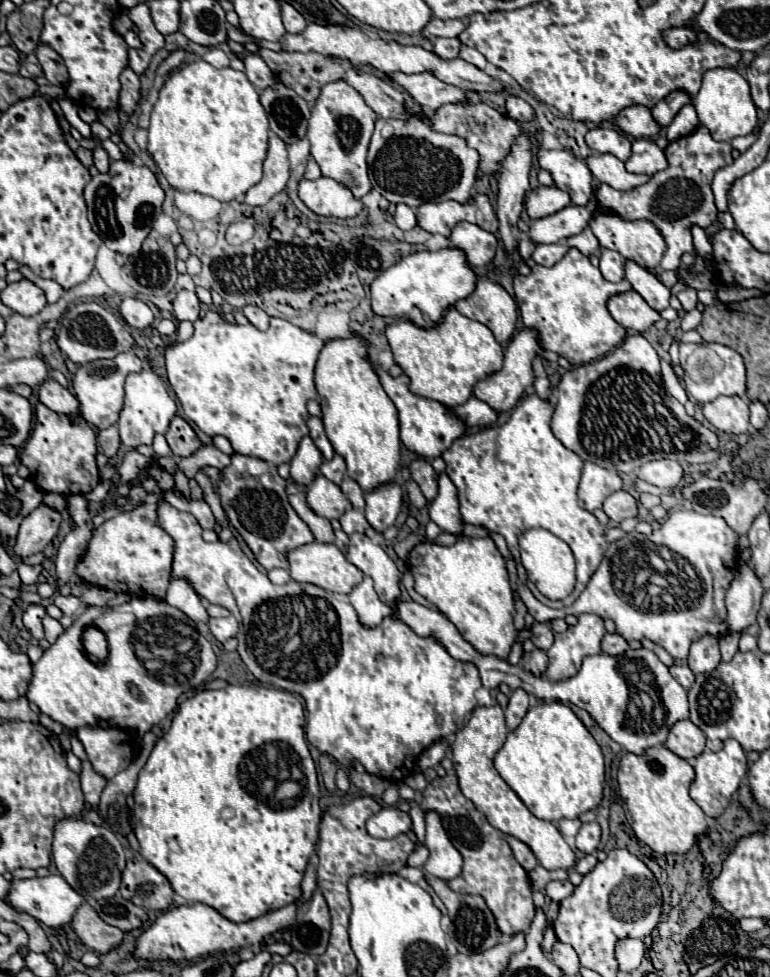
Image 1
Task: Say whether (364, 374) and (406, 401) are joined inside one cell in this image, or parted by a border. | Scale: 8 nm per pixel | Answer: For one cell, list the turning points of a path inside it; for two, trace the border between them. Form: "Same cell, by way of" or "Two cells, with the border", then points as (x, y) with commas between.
Two cells, with the border (372, 357), (371, 366), (374, 367), (374, 371), (378, 374), (378, 379), (380, 379), (384, 391), (386, 391), (392, 403), (396, 406), (398, 419)

